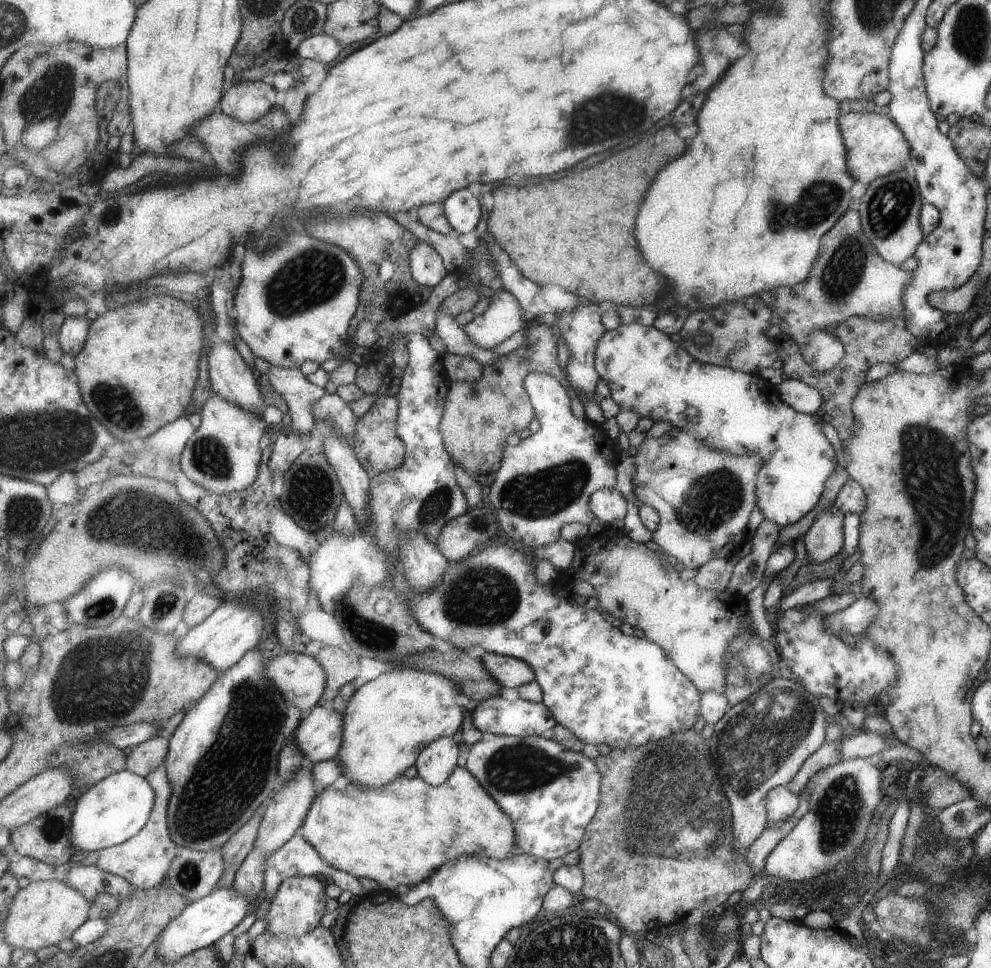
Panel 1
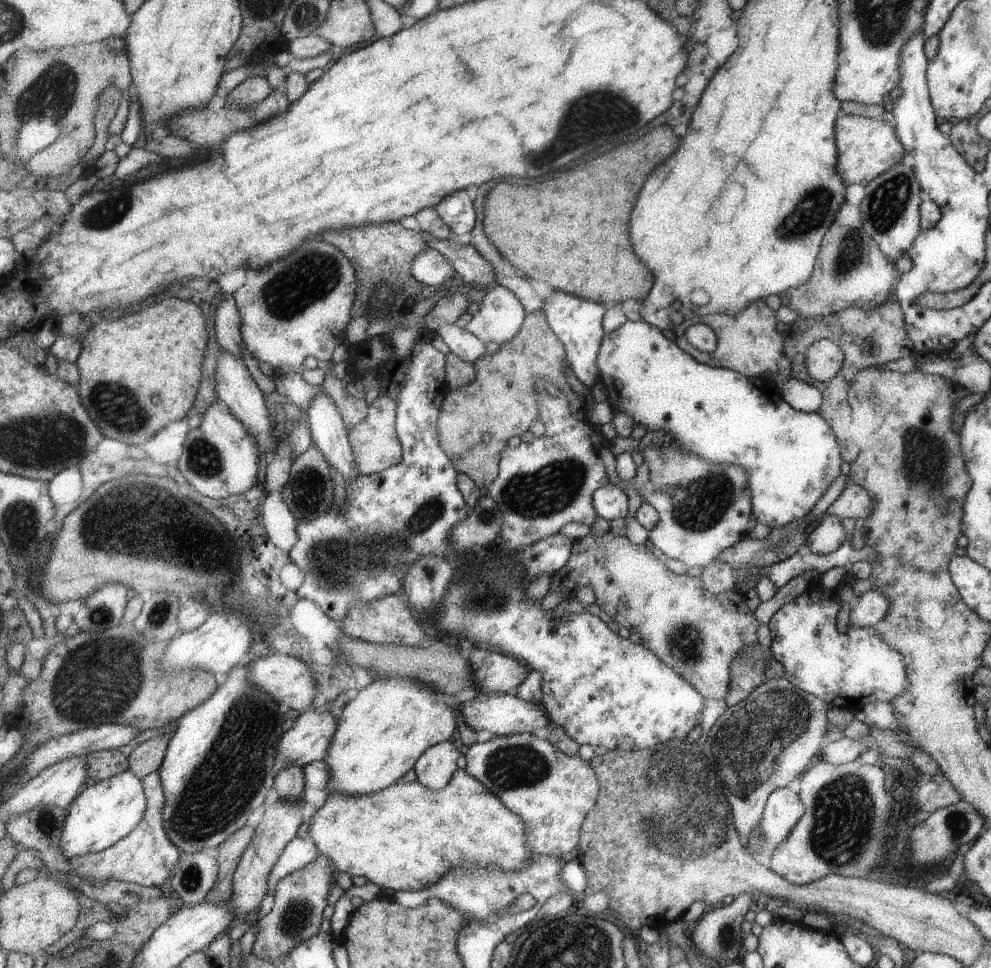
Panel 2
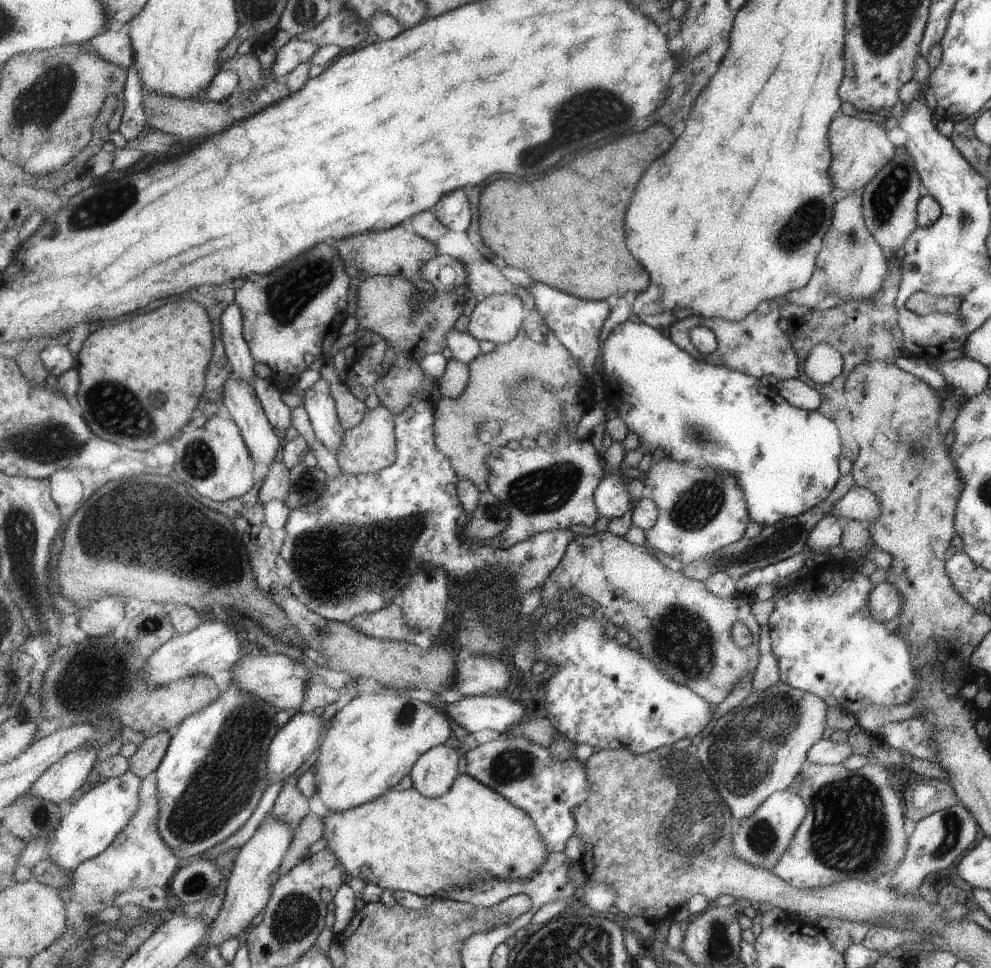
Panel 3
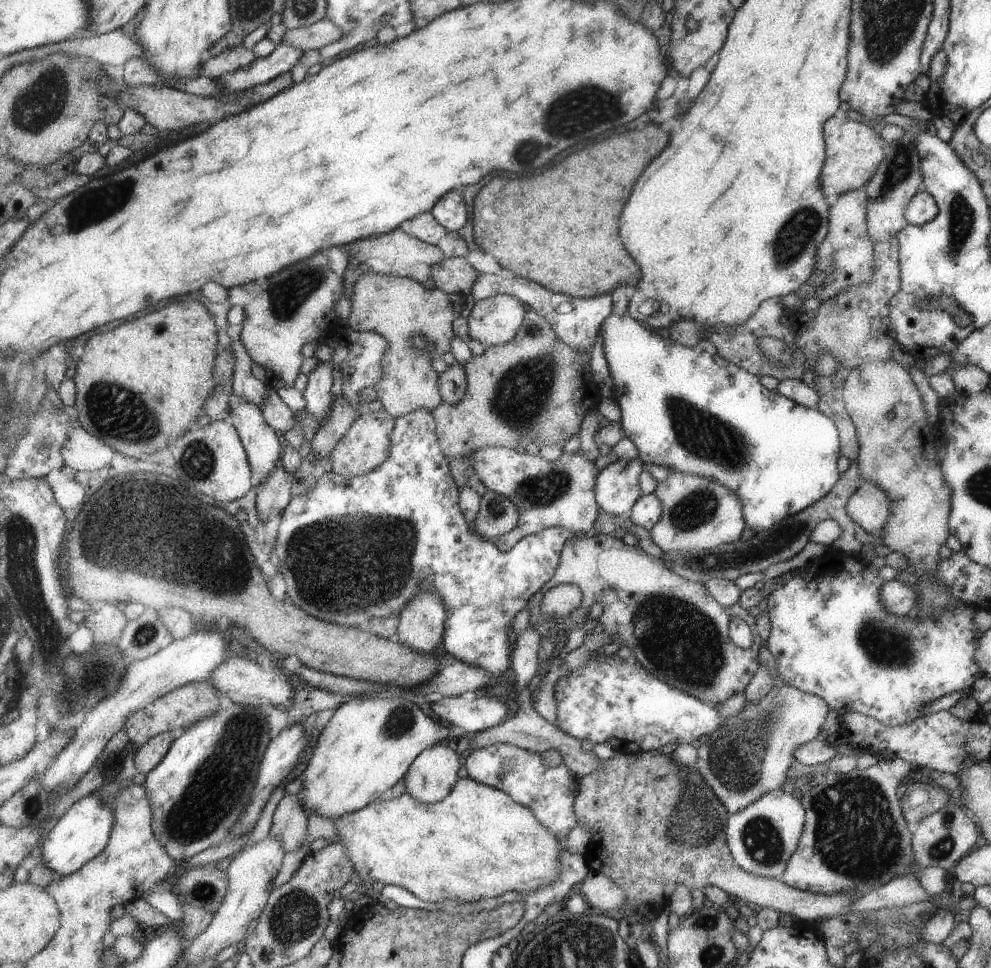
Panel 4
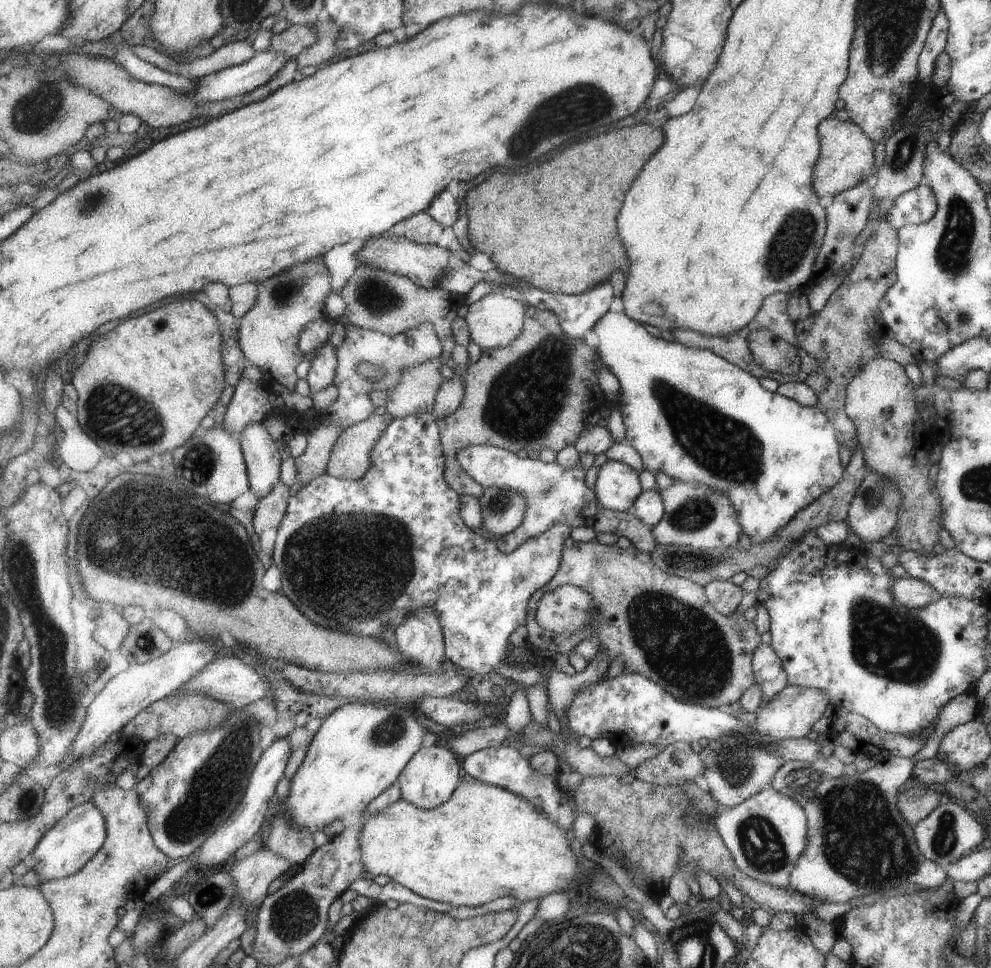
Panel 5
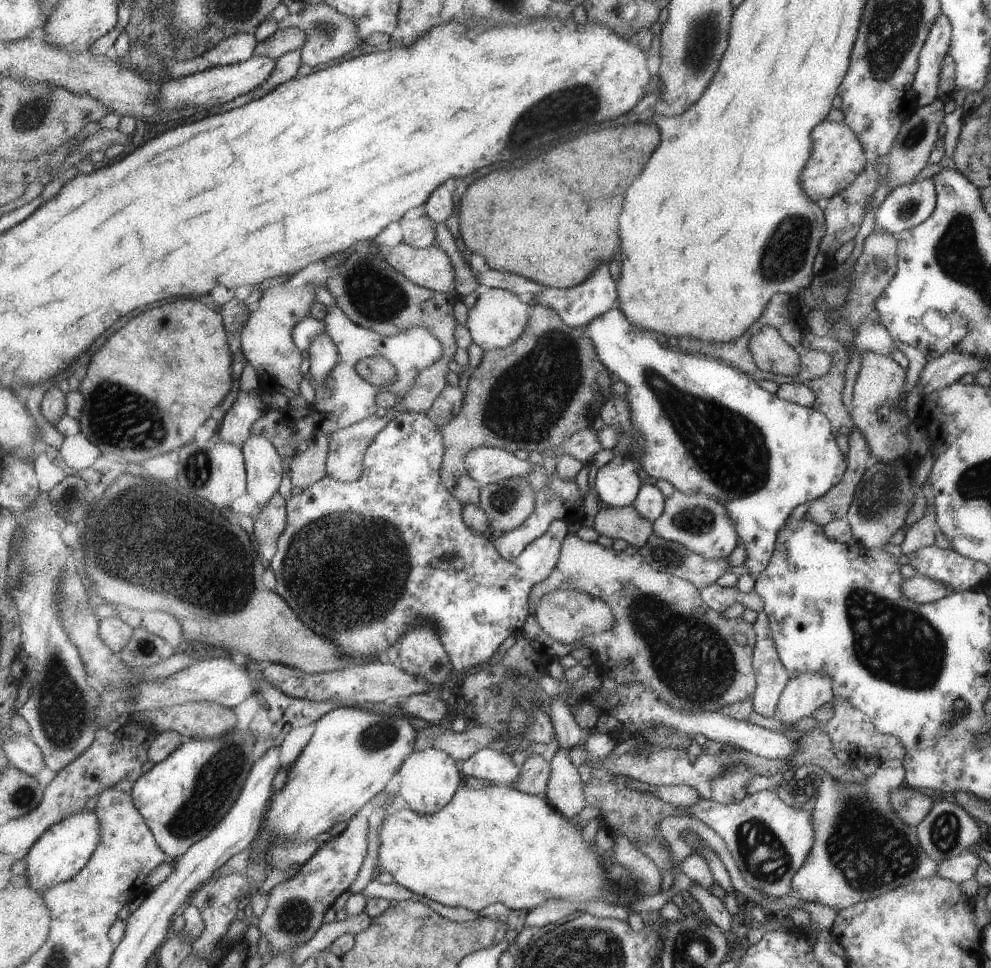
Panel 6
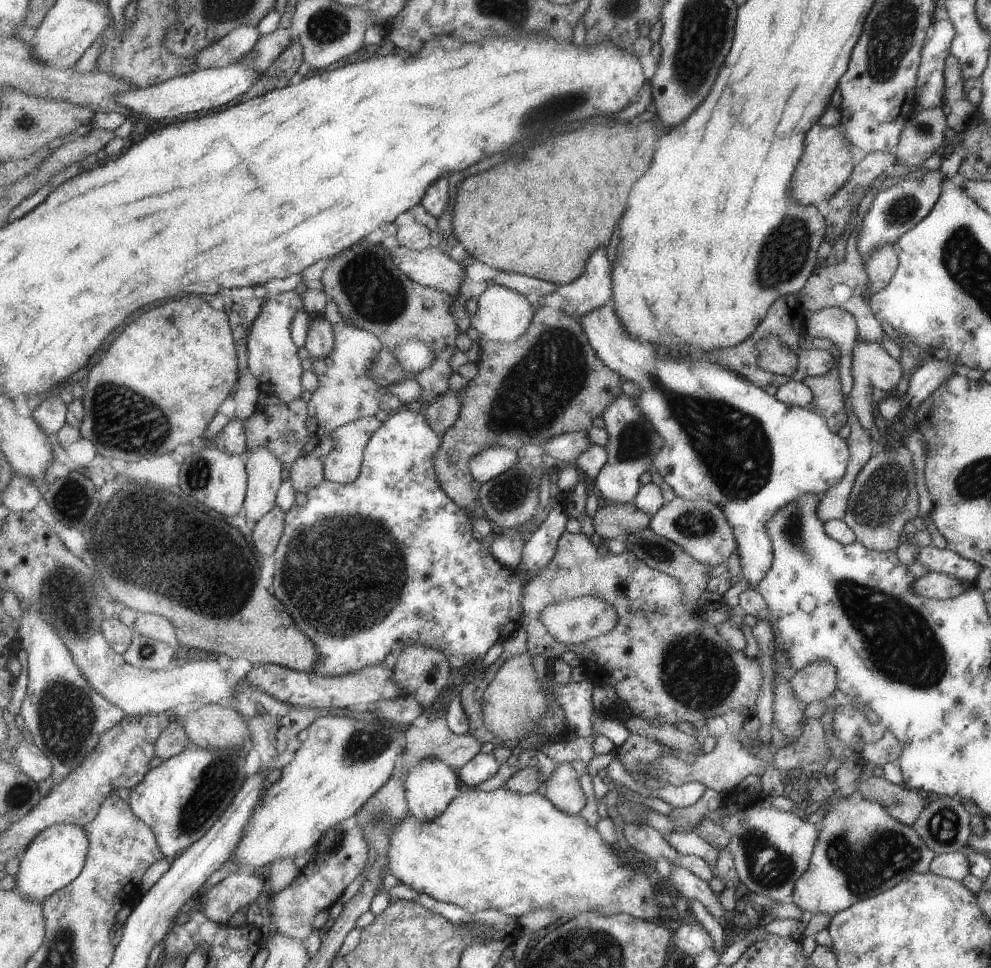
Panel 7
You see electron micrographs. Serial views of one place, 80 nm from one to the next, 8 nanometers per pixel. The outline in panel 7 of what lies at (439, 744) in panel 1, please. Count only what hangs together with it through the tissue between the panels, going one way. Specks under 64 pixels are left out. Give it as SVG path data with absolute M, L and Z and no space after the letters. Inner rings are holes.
M437 756L423 758L421 762L417 762L411 768L411 772L405 780L405 796L409 804L410 814L422 822L431 822L431 820L439 818L443 812L447 811L451 802L457 798L457 794L463 786L455 768L451 768L449 764L445 764Z

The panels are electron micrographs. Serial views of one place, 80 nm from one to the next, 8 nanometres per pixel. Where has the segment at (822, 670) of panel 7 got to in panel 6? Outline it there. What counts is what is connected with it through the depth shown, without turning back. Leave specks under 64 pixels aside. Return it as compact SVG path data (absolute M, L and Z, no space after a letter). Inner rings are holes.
M819 672L795 676L781 690L773 710L773 718L783 724L785 730L789 730L791 728L788 727L811 716L823 702L829 702L832 698L829 676L823 676Z

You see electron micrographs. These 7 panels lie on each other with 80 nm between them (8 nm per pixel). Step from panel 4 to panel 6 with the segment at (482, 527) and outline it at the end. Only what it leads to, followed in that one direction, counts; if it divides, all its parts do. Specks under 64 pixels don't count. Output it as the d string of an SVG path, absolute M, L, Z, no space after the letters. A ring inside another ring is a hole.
M527 478L503 480L499 484L491 484L483 488L481 506L489 516L490 532L494 536L512 532L522 526L535 511L535 490Z

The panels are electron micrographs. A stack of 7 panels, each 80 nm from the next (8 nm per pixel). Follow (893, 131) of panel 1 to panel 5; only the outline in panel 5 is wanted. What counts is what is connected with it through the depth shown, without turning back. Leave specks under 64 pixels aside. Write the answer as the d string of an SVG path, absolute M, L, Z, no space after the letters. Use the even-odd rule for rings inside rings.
M827 118L819 124L821 152L814 168L813 188L819 197L835 197L849 188L871 178L873 169L875 142L866 133L850 121L841 122L837 118Z

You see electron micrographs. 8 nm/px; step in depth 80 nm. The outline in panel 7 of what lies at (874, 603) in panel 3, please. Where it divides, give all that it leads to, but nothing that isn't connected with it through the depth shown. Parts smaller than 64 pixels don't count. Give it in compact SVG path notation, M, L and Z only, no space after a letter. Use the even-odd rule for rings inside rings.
M926 573L924 576L915 578L913 583L914 592L933 600L949 599L967 590L961 580L955 580L949 574Z

